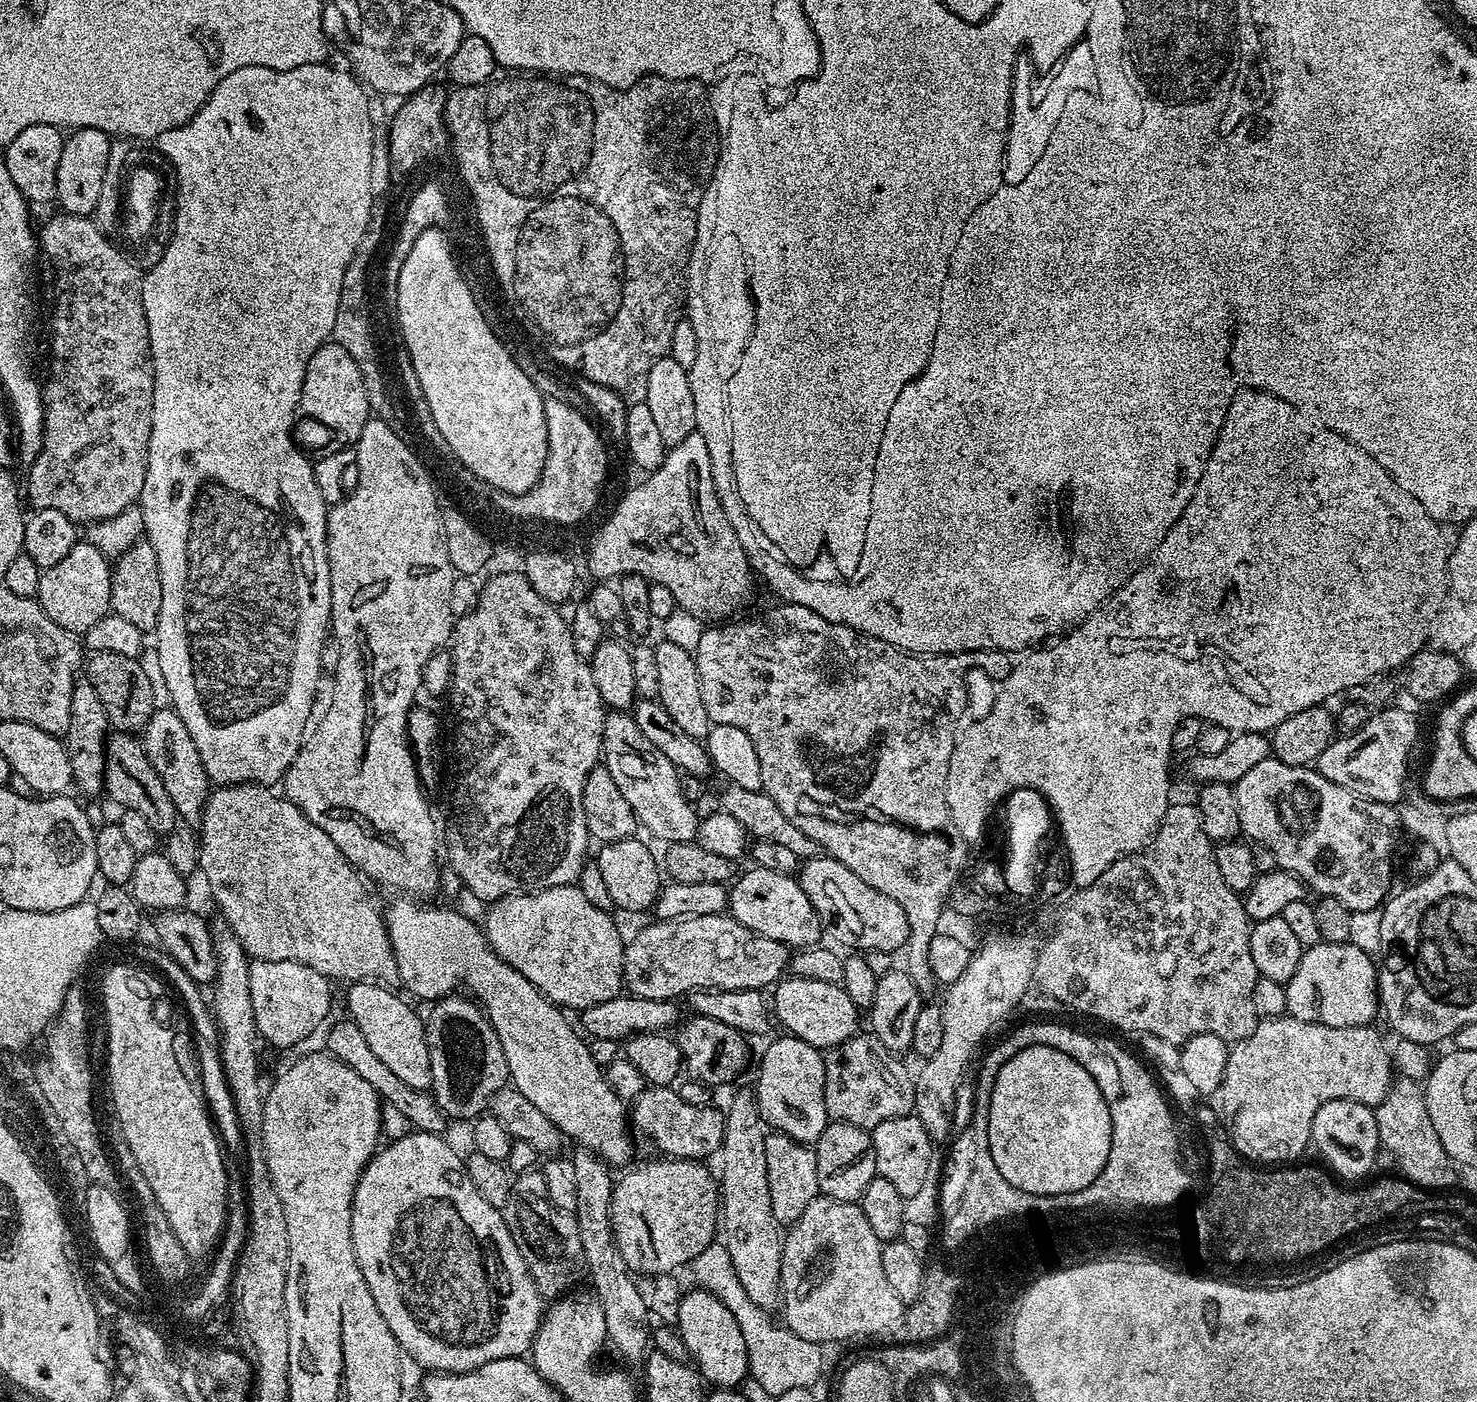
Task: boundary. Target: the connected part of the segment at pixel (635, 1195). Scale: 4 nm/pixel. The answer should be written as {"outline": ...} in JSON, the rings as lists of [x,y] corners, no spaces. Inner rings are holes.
{"outline":[[[656,1158],[660,1160],[648,1160],[645,1164],[640,1164],[637,1168],[629,1167],[624,1177],[615,1181],[612,1190],[612,1233],[616,1239],[618,1250],[622,1254],[622,1258],[626,1258],[626,1266],[628,1271],[633,1274],[643,1274],[653,1276],[654,1274],[662,1274],[663,1272],[672,1274],[683,1266],[691,1265],[694,1258],[698,1258],[698,1254],[702,1254],[702,1250],[706,1250],[706,1246],[710,1246],[718,1236],[718,1180],[707,1167],[707,1163],[699,1160],[677,1160],[675,1158]]]}

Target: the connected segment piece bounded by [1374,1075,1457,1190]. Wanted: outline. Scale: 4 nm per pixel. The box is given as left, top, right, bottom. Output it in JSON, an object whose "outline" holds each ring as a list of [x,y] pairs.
{"outline":[[[1397,1075],[1388,1090],[1383,1104],[1375,1105],[1379,1147],[1396,1159],[1399,1175],[1411,1180],[1417,1188],[1425,1190],[1448,1190],[1456,1180],[1457,1169],[1450,1163],[1446,1150],[1430,1122],[1430,1110],[1426,1110],[1423,1087],[1417,1081]]]}

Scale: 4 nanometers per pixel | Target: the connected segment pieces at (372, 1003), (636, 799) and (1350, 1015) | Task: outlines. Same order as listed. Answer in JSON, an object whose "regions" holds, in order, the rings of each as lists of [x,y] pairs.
{"regions":[[[[356,982],[348,992],[348,1012],[353,1024],[362,1030],[362,1038],[366,1038],[370,1050],[397,1076],[406,1086],[414,1086],[414,1090],[429,1091],[432,1086],[430,1074],[430,1050],[424,1033],[425,1021],[403,1000],[399,991],[383,984]]],[[[612,710],[604,717],[604,729],[602,730],[602,766],[610,770],[614,777],[614,783],[618,790],[622,790],[626,802],[630,802],[630,810],[634,810],[637,825],[644,828],[656,840],[664,840],[665,845],[678,842],[693,842],[696,838],[696,809],[693,801],[687,800],[680,785],[681,773],[671,764],[666,755],[662,754],[642,734],[632,714],[624,710]]],[[[1323,942],[1314,945],[1312,948],[1305,948],[1302,958],[1298,962],[1298,970],[1294,970],[1294,978],[1290,978],[1287,982],[1288,990],[1288,1011],[1287,1015],[1305,1020],[1311,1024],[1325,1024],[1326,1026],[1334,1026],[1335,1028],[1345,1028],[1346,1026],[1368,1026],[1373,1023],[1372,1019],[1378,1016],[1378,968],[1374,963],[1373,957],[1367,956],[1358,946],[1347,944],[1325,944]]]]}

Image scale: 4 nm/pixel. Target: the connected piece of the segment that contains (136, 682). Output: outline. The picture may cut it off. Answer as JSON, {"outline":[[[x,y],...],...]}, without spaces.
{"outline":[[[113,652],[89,655],[86,660],[86,679],[98,693],[98,699],[102,701],[102,710],[106,710],[109,725],[116,732],[139,733],[156,713],[157,706],[153,691],[150,690],[150,681],[146,679],[146,670],[142,670],[137,658],[126,658],[126,654]]]}

